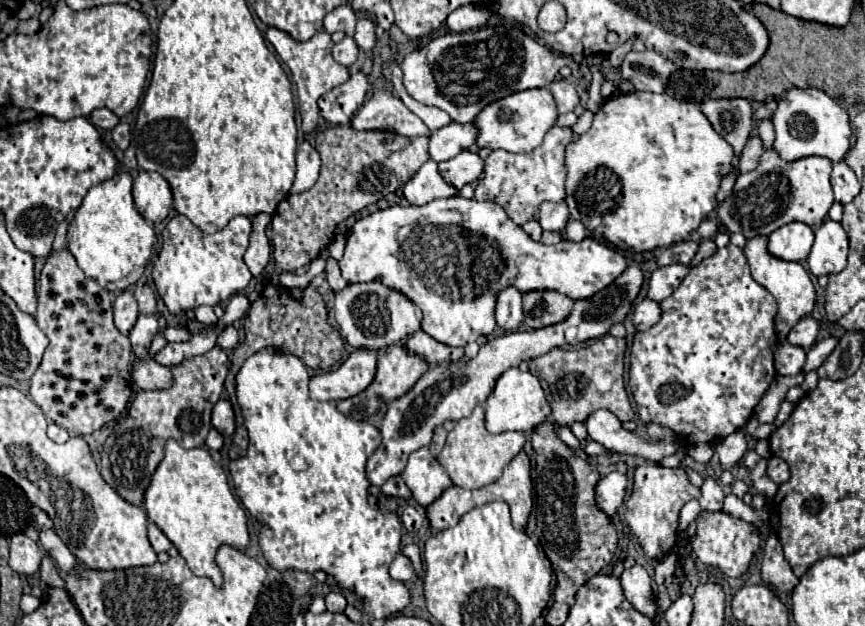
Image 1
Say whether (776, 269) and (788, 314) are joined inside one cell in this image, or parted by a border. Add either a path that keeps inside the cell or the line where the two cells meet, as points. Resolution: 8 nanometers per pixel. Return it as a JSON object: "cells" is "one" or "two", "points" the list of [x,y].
{"cells":"one","points":[[782,292]]}

